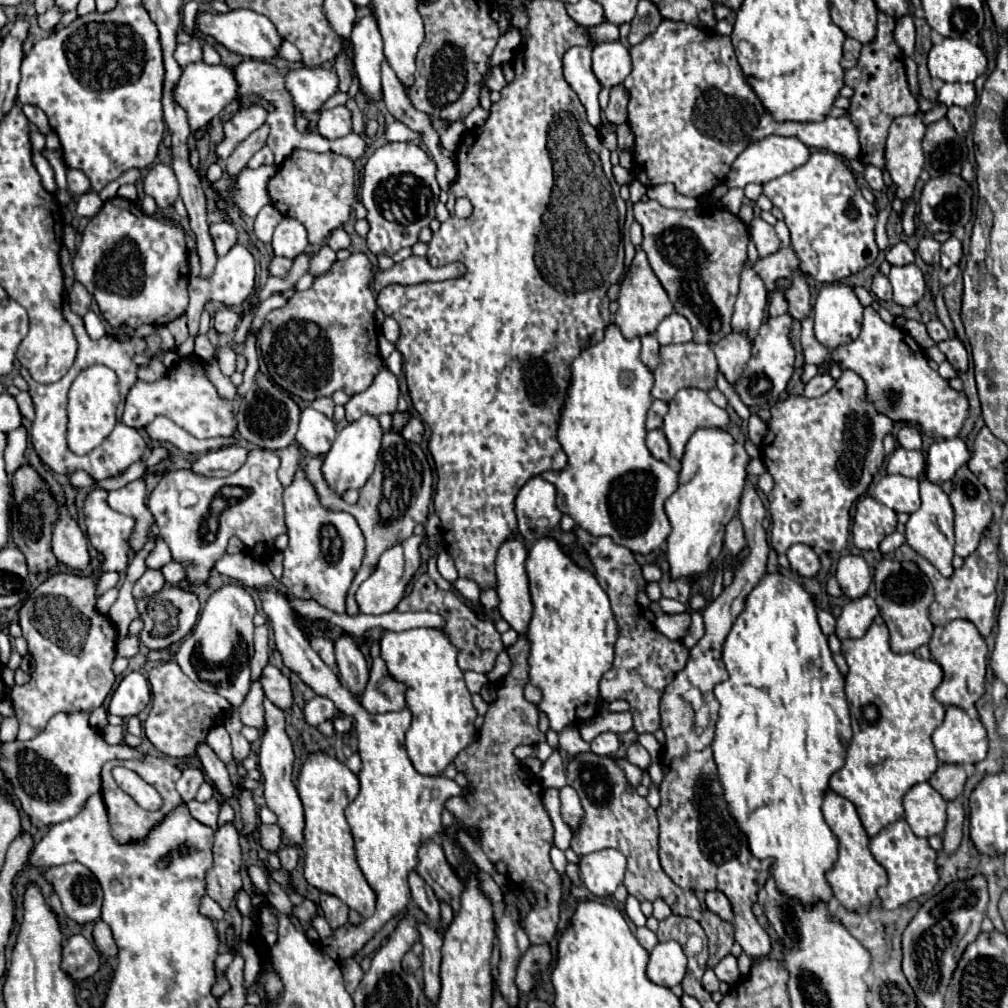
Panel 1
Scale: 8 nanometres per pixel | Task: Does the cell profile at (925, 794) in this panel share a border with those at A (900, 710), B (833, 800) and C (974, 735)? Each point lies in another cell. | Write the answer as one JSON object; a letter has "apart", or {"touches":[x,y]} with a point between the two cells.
{"A":{"touches":[906,792]},"B":"apart","C":"apart"}

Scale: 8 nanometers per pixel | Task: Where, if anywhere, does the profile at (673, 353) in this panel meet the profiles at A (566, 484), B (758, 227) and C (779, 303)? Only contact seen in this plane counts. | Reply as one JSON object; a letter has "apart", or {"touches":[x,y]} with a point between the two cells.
{"A":{"touches":[652,386]},"B":"apart","C":"apart"}

